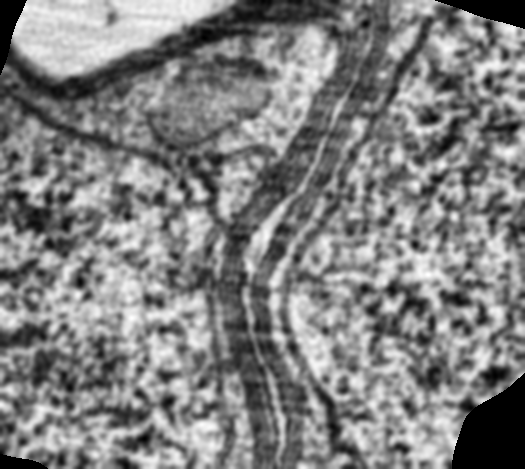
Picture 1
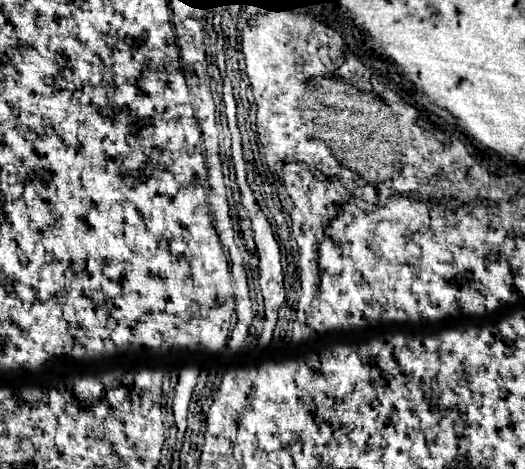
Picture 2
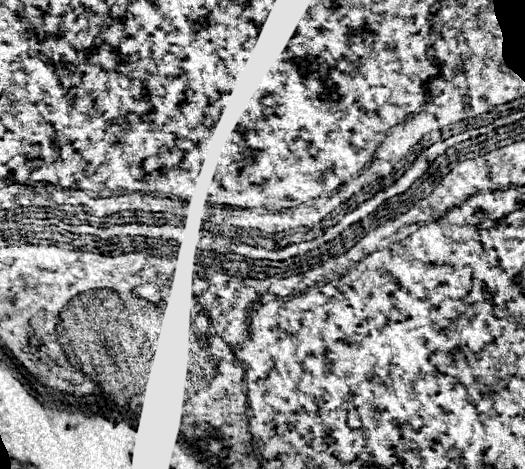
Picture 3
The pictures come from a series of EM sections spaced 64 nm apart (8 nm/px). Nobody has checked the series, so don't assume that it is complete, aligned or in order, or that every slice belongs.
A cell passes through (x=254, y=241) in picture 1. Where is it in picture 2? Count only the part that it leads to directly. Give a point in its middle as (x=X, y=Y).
(x=270, y=279)

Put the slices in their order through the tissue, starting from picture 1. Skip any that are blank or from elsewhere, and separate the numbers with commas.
1, 2, 3

